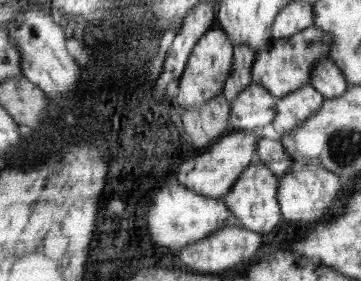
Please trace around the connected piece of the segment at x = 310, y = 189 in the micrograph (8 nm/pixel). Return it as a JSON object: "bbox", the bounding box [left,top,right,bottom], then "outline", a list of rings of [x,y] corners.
{"bbox":[277,162,341,223],"outline":[[[293,162],[293,166],[278,178],[278,181],[277,200],[280,212],[283,213],[285,219],[301,221],[301,223],[315,223],[323,219],[327,209],[331,207],[331,195],[335,199],[341,191],[339,177],[315,165],[299,165]]]}

